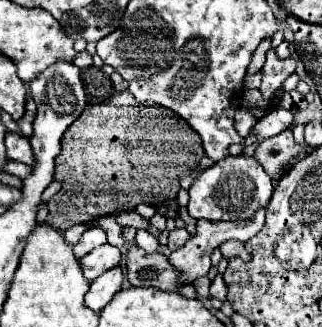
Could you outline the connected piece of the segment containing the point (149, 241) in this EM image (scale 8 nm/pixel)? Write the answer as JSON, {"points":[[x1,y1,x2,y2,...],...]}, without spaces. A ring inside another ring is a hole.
{"points":[[138,230,136,232,136,244,140,248,144,248,146,252,156,252,156,248,158,248,158,240,148,230]]}

